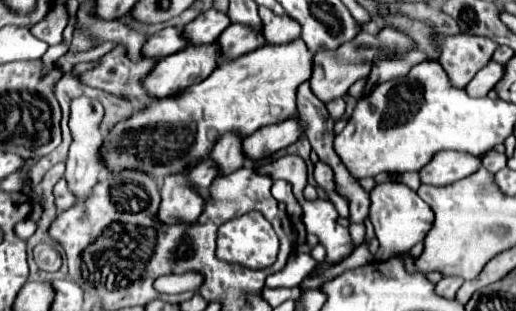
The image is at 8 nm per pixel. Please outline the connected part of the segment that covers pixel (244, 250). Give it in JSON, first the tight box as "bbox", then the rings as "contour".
{"bbox":[216,211,278,268],"contour":[[[251,211],[238,218],[224,222],[218,230],[216,256],[224,262],[248,266],[248,268],[266,268],[276,260],[278,254],[278,236],[272,230],[272,224],[259,211]]]}

